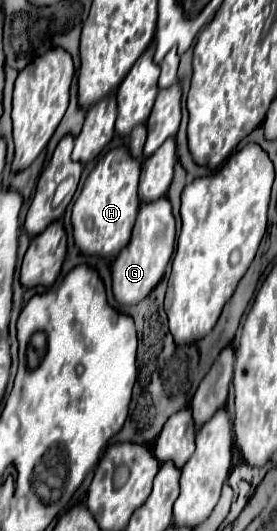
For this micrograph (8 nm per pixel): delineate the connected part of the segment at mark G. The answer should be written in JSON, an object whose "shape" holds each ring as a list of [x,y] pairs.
{"shape":[[[158,198],[158,202],[144,202],[138,210],[138,218],[130,236],[130,242],[116,256],[112,264],[112,292],[120,304],[136,304],[144,300],[150,290],[162,280],[166,264],[172,256],[176,240],[174,216],[168,198]]]}

